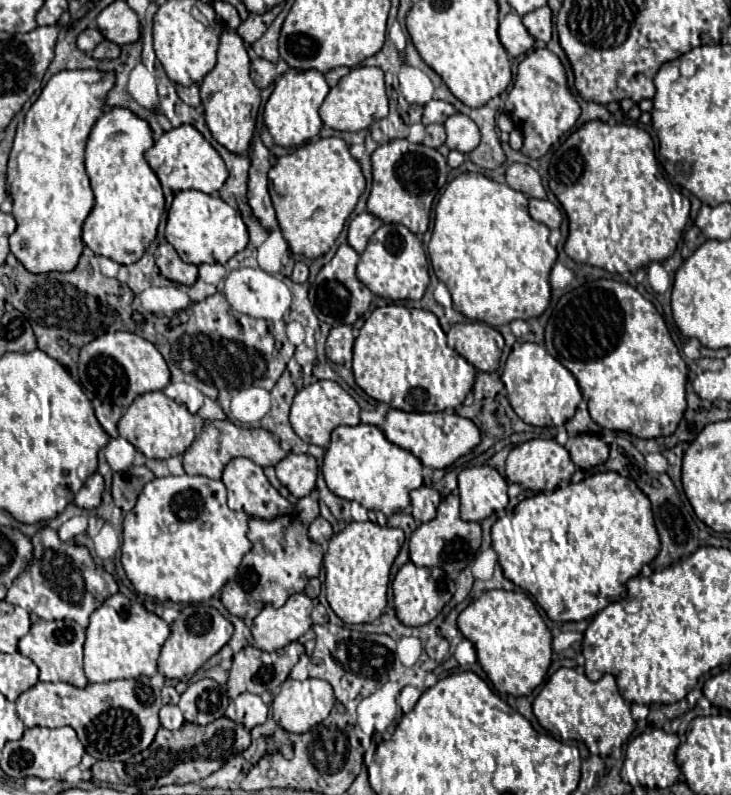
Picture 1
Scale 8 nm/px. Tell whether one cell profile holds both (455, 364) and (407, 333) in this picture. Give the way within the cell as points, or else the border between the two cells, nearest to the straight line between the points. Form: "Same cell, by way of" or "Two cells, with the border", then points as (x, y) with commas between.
Same cell, by way of (451, 367), (446, 372)

